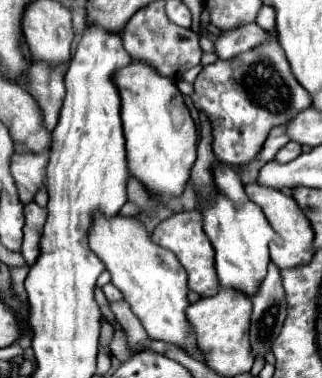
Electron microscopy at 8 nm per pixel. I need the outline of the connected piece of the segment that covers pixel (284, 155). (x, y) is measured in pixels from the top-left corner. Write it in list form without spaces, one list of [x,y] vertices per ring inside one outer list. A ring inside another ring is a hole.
[[[290,141],[288,145],[284,145],[284,147],[278,151],[278,155],[276,155],[276,161],[280,161],[280,163],[286,163],[286,161],[292,161],[292,159],[296,159],[300,153],[302,153],[302,145],[300,145],[300,143],[294,143],[294,141]]]

